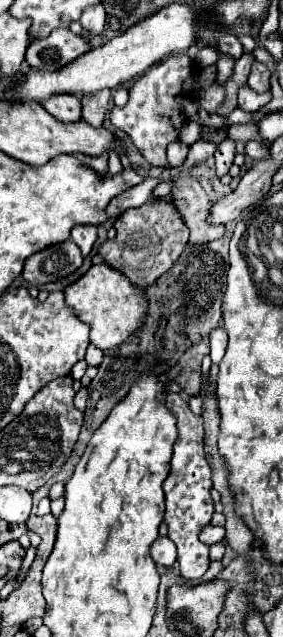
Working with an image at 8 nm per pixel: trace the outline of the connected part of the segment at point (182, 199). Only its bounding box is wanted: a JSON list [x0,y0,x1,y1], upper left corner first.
[170,177,224,243]

